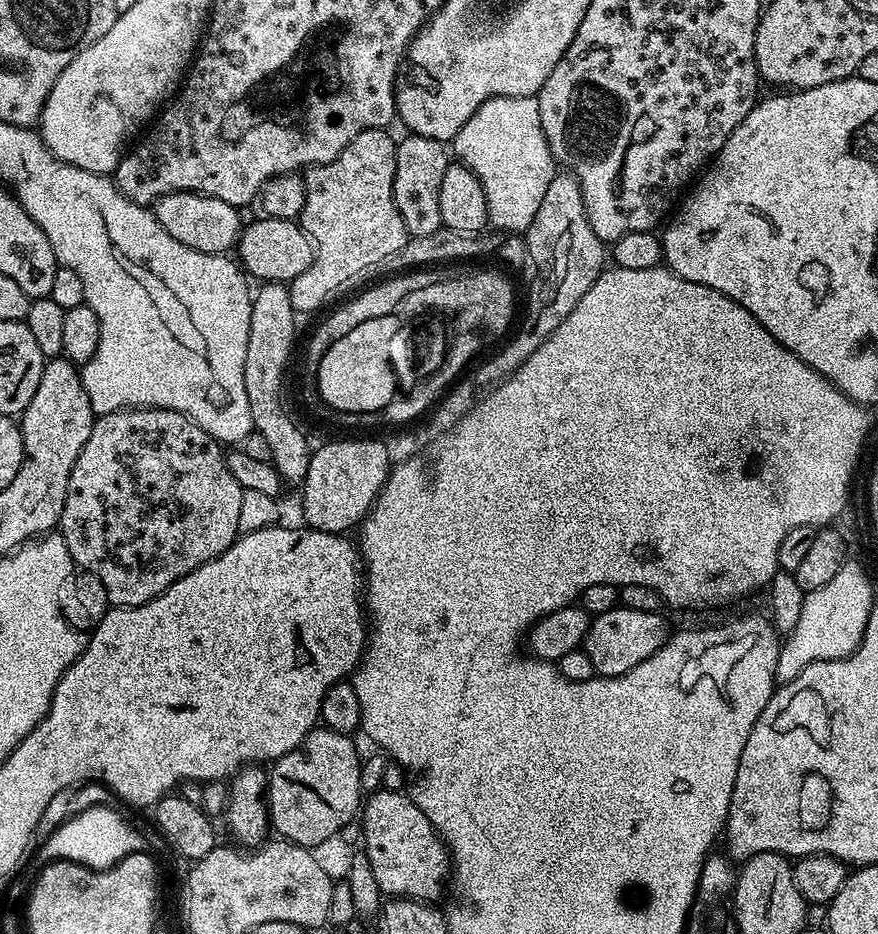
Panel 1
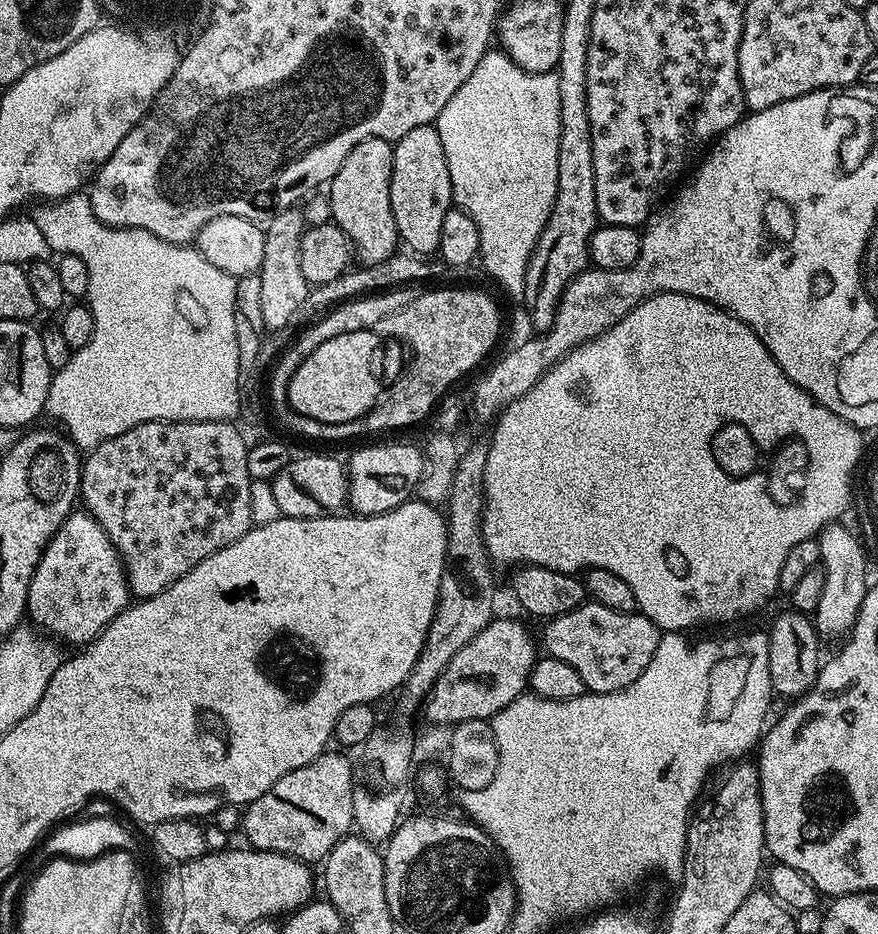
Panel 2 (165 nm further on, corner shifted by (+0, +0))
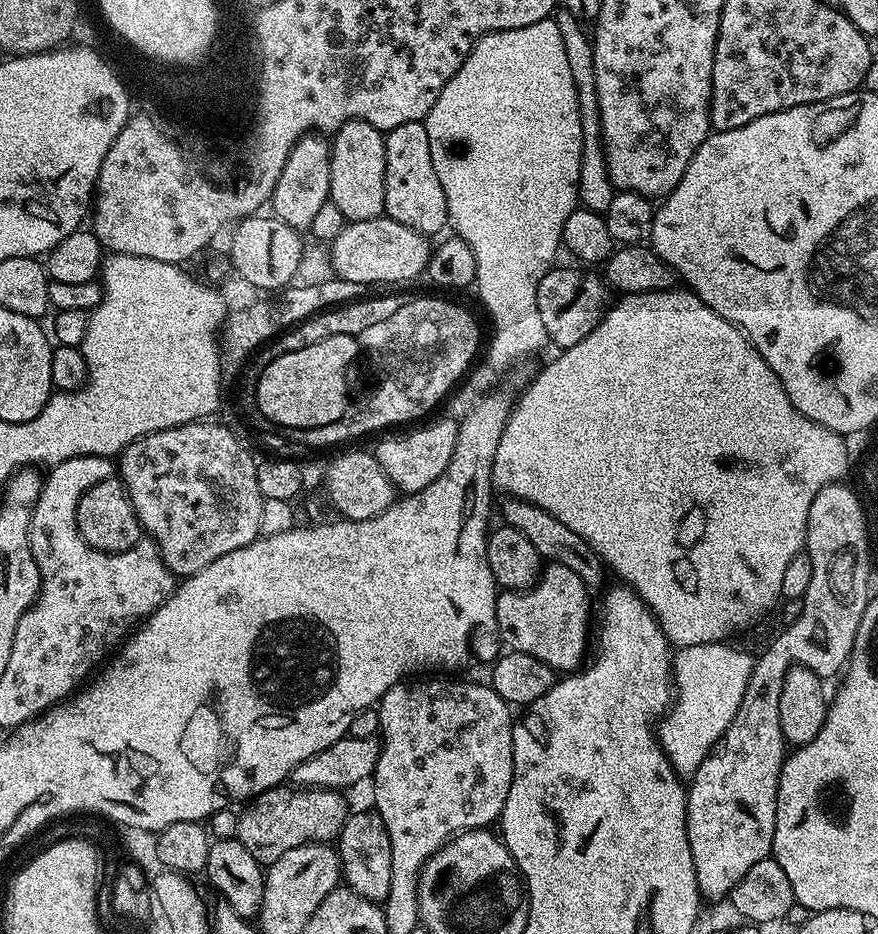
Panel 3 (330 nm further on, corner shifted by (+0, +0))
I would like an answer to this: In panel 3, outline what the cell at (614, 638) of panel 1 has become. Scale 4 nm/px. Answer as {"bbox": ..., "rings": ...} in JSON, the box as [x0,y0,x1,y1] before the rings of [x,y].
{"bbox":[496,563,592,674],"rings":[[[545,563],[539,580],[531,588],[504,590],[497,595],[496,617],[501,641],[511,651],[530,654],[553,670],[564,674],[577,671],[585,659],[584,651],[590,648],[588,615],[592,608],[588,605],[587,591],[584,580],[570,566]]]}

